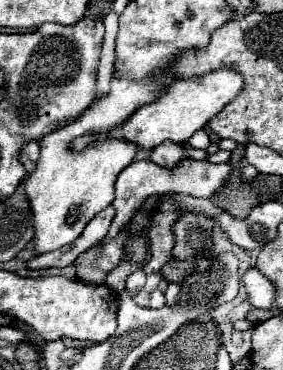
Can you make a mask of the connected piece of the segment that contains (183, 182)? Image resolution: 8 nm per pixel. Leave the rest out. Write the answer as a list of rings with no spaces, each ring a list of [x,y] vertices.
[[[134,161],[130,163],[116,179],[116,199],[112,201],[116,215],[114,221],[110,225],[110,231],[106,233],[106,237],[96,245],[96,249],[100,249],[104,243],[110,243],[114,235],[118,235],[128,221],[132,219],[132,215],[140,209],[140,205],[144,203],[146,197],[150,195],[166,195],[166,193],[180,193],[180,195],[194,195],[194,197],[212,197],[222,185],[228,183],[232,173],[232,165],[230,163],[210,163],[210,161],[184,161],[182,165],[178,165],[178,169],[164,169],[160,165],[154,165],[152,161]]]

